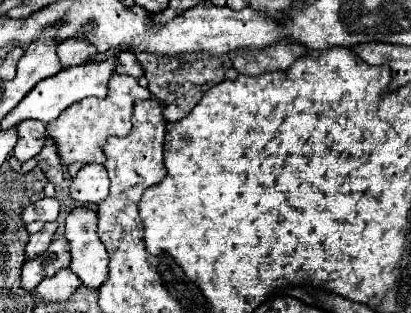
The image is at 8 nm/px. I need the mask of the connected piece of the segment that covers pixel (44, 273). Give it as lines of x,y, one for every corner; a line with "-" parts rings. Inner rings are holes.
59,236
55,242
51,242
51,246
43,254
39,254
37,258
29,258
25,262
21,286
25,286
25,290
31,292
43,278
53,276
61,268
67,268
69,262
71,262
69,242
65,240
65,236

